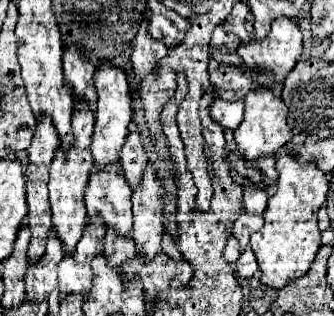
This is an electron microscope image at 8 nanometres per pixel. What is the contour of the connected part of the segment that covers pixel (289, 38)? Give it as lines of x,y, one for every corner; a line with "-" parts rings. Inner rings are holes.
277,18
263,40
241,44
237,54
241,56
247,74
271,74
279,84
283,84
285,76
301,58
301,48
303,36
297,24
289,18

